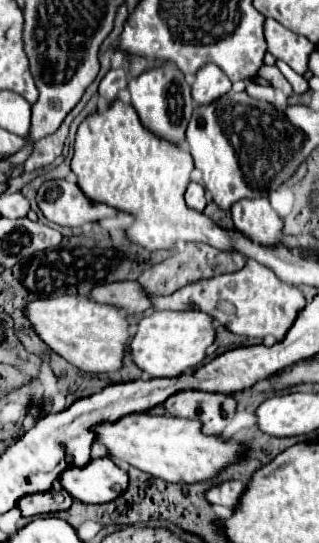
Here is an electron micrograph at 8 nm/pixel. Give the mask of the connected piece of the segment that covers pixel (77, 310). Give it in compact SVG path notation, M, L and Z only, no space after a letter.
M63 294L39 298L26 306L26 320L34 334L58 356L82 372L114 372L122 368L124 344L130 338L128 320L118 308L98 304L86 296Z

